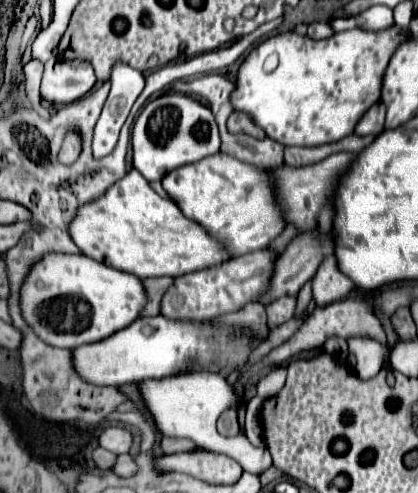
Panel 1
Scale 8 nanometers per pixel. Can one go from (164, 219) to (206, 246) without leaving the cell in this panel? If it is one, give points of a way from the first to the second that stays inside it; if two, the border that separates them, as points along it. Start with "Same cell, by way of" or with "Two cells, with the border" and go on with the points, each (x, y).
Same cell, by way of (185, 232)

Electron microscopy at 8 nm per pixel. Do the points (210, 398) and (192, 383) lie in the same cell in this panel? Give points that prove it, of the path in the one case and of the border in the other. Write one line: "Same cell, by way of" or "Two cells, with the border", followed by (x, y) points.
Same cell, by way of (201, 389)

